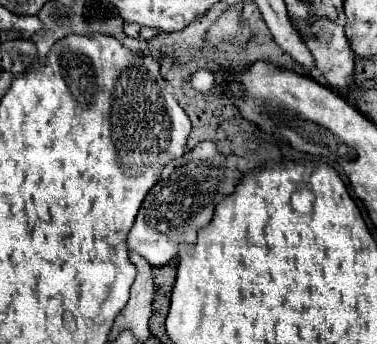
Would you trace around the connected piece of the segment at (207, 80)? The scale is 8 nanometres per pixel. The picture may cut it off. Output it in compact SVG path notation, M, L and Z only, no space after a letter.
M206 68L194 72L194 76L192 76L192 86L194 86L196 90L200 90L200 92L208 92L208 90L214 86L214 76L212 76L212 72L206 70Z

